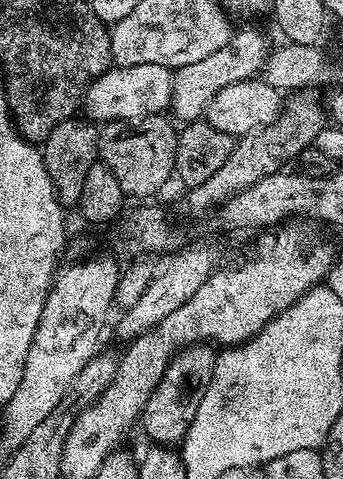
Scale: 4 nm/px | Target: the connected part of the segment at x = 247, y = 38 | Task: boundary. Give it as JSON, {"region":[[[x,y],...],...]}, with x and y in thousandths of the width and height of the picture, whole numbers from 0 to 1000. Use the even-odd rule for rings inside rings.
{"region":[[[708,58],[700,67],[697,61],[676,65],[668,88],[656,88],[644,104],[621,104],[621,113],[606,113],[574,129],[551,129],[551,138],[507,152],[504,230],[510,225],[513,242],[507,248],[522,255],[583,248],[601,236],[609,213],[621,213],[627,198],[656,188],[656,180],[679,180],[679,171],[746,165],[764,152],[781,115],[778,84],[749,61]]]}

